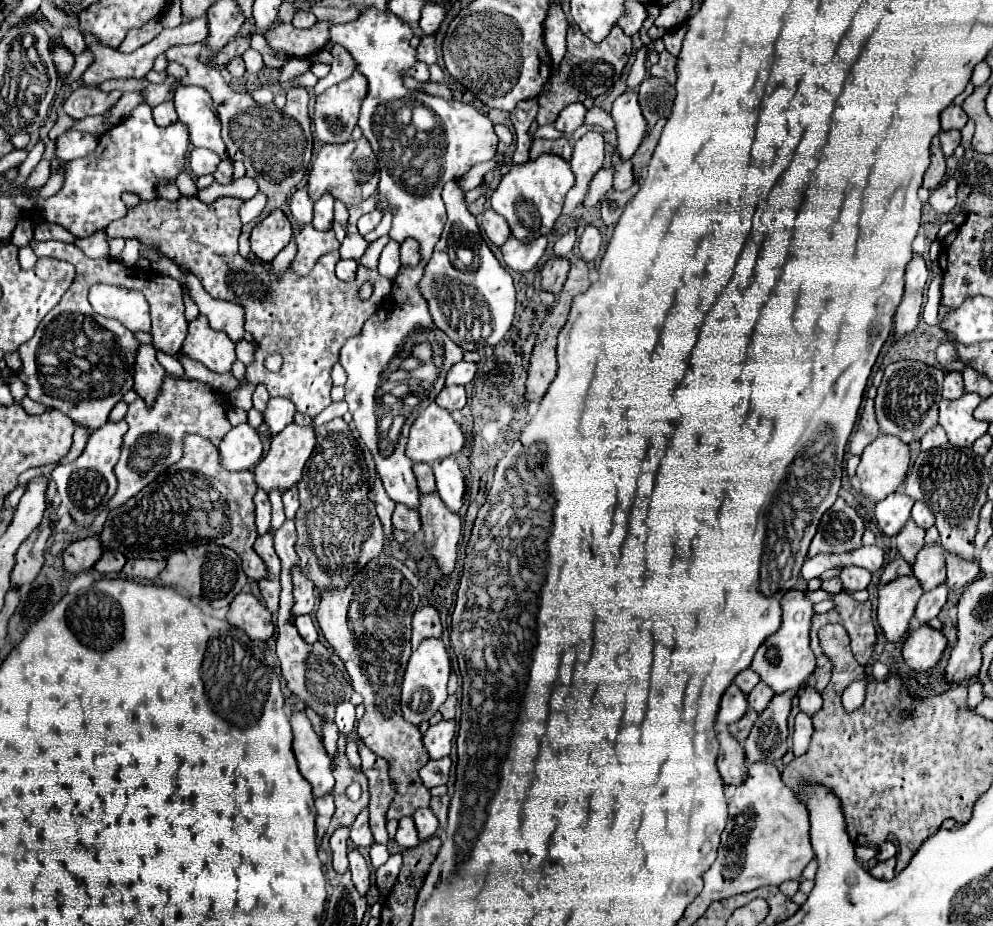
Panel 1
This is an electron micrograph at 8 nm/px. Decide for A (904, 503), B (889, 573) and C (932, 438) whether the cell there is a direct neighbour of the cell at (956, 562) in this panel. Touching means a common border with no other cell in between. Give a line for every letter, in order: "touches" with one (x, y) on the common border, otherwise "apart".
A: apart
B: apart
C: apart

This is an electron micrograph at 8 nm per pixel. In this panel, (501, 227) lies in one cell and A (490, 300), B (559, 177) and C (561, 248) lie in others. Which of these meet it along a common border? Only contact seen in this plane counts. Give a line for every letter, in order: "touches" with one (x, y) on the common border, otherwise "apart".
A: touches (481, 230)
B: touches (504, 220)
C: apart

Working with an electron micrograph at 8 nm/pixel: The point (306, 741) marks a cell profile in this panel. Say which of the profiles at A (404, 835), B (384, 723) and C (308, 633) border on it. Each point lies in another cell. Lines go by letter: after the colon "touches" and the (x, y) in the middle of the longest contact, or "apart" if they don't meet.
A: apart
B: apart
C: apart

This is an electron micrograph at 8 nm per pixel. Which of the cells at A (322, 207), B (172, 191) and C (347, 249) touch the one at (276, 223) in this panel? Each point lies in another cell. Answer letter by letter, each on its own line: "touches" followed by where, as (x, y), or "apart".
A: apart
B: apart
C: apart

